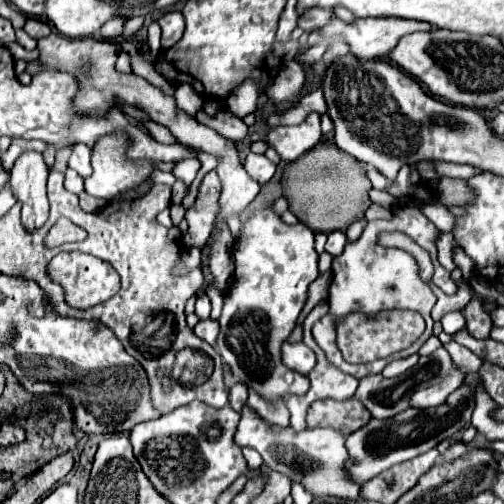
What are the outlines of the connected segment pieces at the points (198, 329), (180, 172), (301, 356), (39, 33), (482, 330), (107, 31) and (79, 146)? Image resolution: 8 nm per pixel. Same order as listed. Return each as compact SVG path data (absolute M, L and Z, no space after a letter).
M204 319L204 321L198 321L198 323L196 323L194 333L196 333L200 339L204 339L206 343L214 345L214 343L216 343L216 337L218 337L218 329L220 329L218 321L214 321L214 319Z
M176 161L172 175L182 183L186 183L186 187L190 187L192 173L198 173L198 169L200 169L200 161Z
M286 341L282 343L282 361L286 363L286 367L302 375L308 375L308 371L312 371L312 367L316 365L316 355L302 341L300 343Z
M28 17L26 19L26 23L24 23L24 31L32 37L32 39L44 39L44 37L48 37L50 33L52 33L52 29L50 29L50 25L46 23L46 21L40 21L40 19L32 19L32 17Z
M474 295L474 299L464 307L464 317L466 317L466 329L474 339L488 339L492 321L490 315L482 309L482 299Z
M114 17L114 19L106 21L106 23L102 25L102 29L100 29L100 35L102 35L102 37L114 37L114 35L120 35L120 33L122 33L122 23L124 23L122 17Z
M76 143L72 147L72 155L68 159L68 167L74 169L78 175L82 177L88 177L92 173L92 167L90 167L90 155L92 155L92 149L84 143Z

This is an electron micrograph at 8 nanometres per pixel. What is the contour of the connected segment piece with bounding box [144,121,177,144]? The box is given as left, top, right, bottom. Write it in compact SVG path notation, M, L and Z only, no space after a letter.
M154 121L144 122L145 126L148 128L150 135L160 143L166 144L176 144L177 141L174 136L170 133L167 127L160 125Z

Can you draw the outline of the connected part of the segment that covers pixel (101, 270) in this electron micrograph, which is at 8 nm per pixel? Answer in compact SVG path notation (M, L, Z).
M80 251L58 253L48 265L48 273L50 273L50 277L54 281L58 281L64 287L66 301L72 307L80 307L80 309L86 309L86 307L92 307L96 303L102 303L102 301L110 299L114 295L114 291L120 289L120 277L114 273L110 263L106 263L106 261L98 259L98 257L80 253Z

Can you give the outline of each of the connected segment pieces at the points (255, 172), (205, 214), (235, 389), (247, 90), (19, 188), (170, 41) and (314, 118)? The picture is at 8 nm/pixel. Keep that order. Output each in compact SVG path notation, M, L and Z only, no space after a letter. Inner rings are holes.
M248 153L246 161L244 161L244 169L248 171L248 175L258 181L260 185L268 183L276 171L276 165L272 161L268 161L264 155L256 155L256 153Z
M216 171L206 173L206 177L200 183L200 197L196 205L186 211L186 221L188 221L188 231L182 235L182 241L186 245L202 249L210 237L212 223L218 213L218 195L222 191L220 179Z
M234 383L230 387L230 401L228 401L230 407L240 413L242 407L244 407L244 403L246 403L246 399L248 399L248 389L242 383Z
M248 79L248 81L240 83L240 85L230 93L230 97L226 99L226 107L228 107L234 115L238 115L238 117L242 119L244 115L256 111L256 103L258 103L258 99L260 99L260 93L262 93L262 91L260 91L260 85L258 85L256 81L252 81L252 79Z
M24 151L10 171L12 189L22 201L22 225L26 231L42 227L48 219L46 179L48 167L42 153L36 151Z
M172 11L166 13L158 19L160 27L162 27L162 47L170 49L174 43L178 43L178 39L182 39L184 33L184 17L180 11Z
M310 113L300 125L278 125L266 133L250 131L252 141L264 141L276 149L284 161L294 161L320 141L320 115Z

